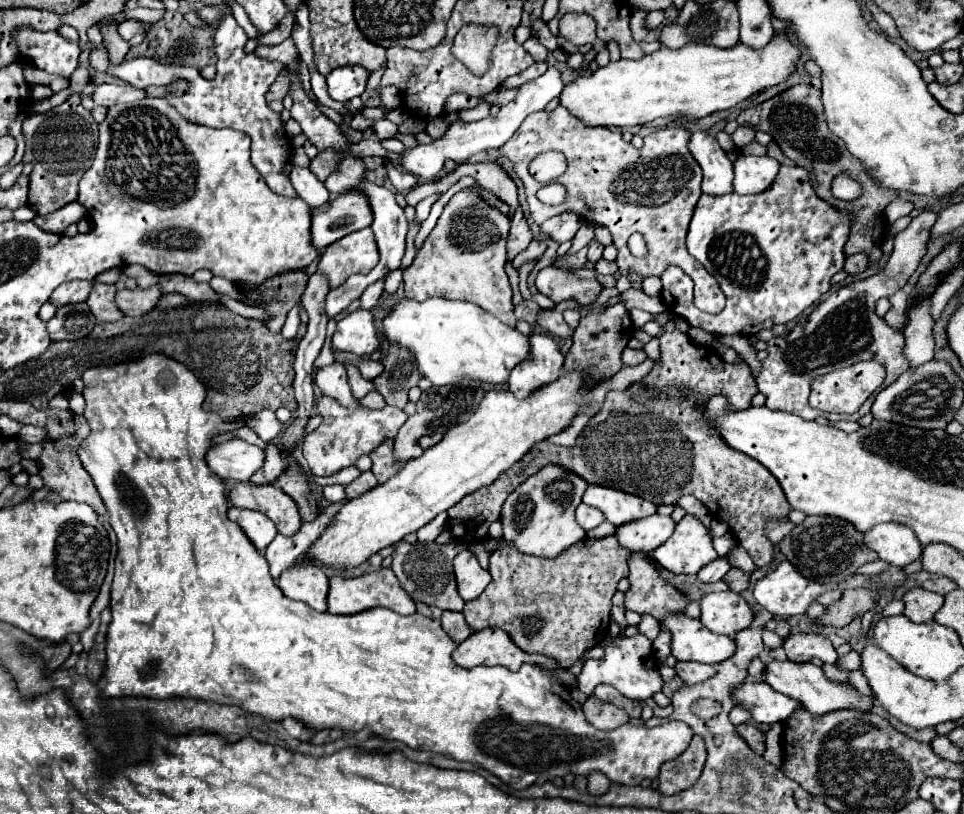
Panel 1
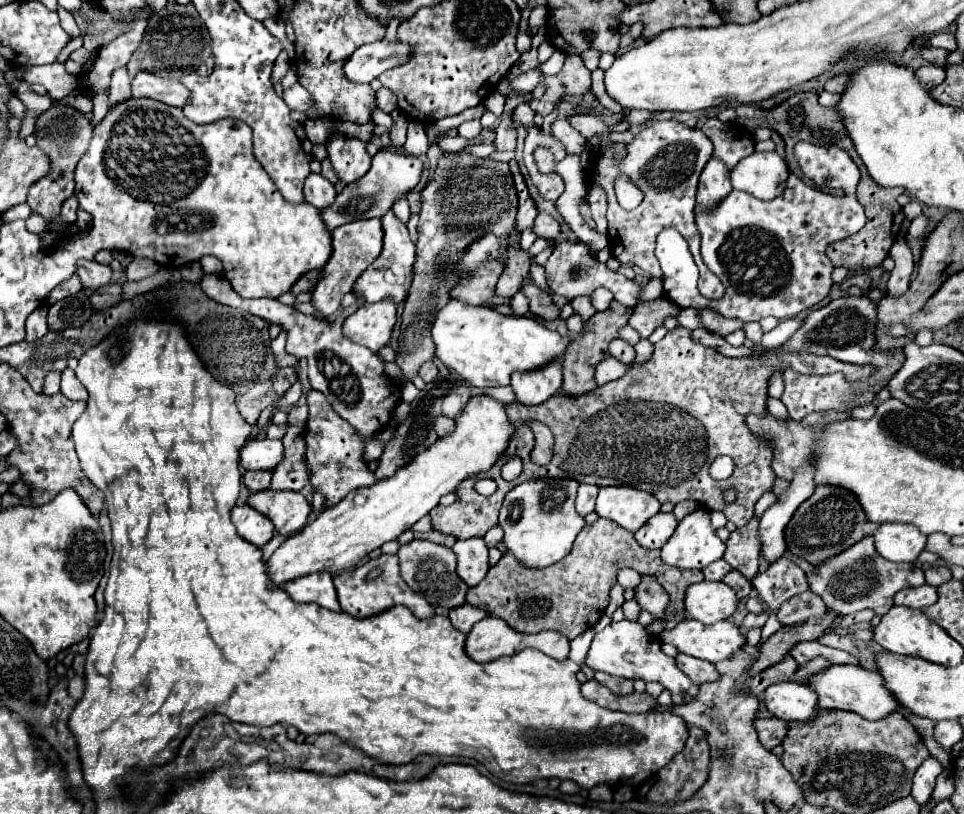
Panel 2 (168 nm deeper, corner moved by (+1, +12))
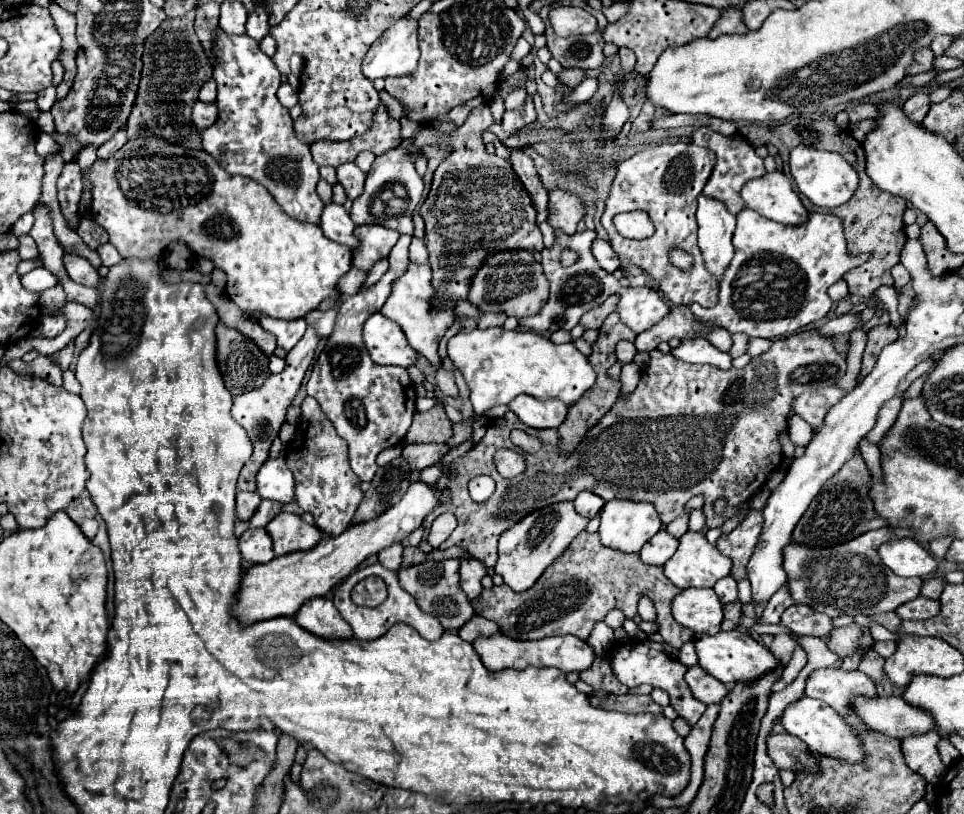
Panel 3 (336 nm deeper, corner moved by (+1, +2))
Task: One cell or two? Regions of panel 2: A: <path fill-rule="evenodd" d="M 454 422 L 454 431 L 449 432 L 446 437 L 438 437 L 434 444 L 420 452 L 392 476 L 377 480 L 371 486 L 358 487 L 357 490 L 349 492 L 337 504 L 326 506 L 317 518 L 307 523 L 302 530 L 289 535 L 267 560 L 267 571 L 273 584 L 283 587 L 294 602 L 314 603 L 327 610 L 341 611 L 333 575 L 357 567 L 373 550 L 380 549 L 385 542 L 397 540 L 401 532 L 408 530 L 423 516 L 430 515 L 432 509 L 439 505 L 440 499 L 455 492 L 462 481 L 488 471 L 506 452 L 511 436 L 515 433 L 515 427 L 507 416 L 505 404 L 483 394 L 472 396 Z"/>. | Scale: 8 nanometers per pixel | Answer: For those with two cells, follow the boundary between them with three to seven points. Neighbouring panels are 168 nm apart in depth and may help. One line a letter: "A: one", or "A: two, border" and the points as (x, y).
A: two, border (332, 575), (327, 571), (314, 571), (289, 579), (283, 586)

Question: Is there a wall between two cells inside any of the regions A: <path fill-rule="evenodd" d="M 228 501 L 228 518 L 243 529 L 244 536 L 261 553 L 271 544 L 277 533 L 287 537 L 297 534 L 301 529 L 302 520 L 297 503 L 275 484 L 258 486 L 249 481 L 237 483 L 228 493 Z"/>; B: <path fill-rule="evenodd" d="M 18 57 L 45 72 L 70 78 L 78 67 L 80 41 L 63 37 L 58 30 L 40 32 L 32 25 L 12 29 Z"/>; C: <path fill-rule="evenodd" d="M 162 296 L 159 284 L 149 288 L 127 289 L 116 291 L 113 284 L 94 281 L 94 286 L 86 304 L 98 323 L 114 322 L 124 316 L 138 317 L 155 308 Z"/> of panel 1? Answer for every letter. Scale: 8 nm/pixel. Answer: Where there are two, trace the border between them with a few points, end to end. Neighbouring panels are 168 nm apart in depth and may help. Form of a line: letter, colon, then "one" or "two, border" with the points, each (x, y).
A: two, border (230, 506), (260, 511), (271, 520), (278, 532)
B: one
C: two, border (116, 291), (114, 303), (124, 315)

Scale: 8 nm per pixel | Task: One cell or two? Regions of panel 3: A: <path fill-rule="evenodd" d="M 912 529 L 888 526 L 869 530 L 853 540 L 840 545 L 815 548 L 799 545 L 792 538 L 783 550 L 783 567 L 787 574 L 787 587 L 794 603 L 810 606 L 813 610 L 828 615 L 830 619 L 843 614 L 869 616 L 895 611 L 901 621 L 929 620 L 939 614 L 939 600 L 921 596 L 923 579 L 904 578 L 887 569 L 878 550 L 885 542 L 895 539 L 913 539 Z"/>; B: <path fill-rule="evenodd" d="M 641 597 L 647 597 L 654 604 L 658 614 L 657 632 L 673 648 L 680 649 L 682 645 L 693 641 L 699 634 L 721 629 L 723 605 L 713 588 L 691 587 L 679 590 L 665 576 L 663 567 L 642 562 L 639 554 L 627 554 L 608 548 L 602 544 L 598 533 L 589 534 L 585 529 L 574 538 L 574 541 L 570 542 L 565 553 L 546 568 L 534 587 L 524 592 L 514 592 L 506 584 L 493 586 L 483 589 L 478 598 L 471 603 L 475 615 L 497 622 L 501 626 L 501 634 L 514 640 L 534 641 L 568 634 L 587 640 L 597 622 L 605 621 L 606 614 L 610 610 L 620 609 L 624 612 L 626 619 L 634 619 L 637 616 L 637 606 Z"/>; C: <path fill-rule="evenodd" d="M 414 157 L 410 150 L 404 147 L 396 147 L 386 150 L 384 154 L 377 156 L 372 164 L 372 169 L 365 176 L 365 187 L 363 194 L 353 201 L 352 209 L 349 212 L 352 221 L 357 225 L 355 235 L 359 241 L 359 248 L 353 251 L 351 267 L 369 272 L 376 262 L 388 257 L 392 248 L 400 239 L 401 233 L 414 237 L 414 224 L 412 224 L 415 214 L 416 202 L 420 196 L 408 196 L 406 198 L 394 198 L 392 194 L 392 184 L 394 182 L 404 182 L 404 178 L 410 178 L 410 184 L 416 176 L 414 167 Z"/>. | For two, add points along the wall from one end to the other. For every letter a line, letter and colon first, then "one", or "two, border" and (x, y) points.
A: two, border (920, 595), (902, 603), (895, 611)
B: two, border (681, 590), (670, 602), (671, 615), (697, 635)
C: two, border (357, 226), (360, 224), (378, 224), (396, 229), (400, 233)

